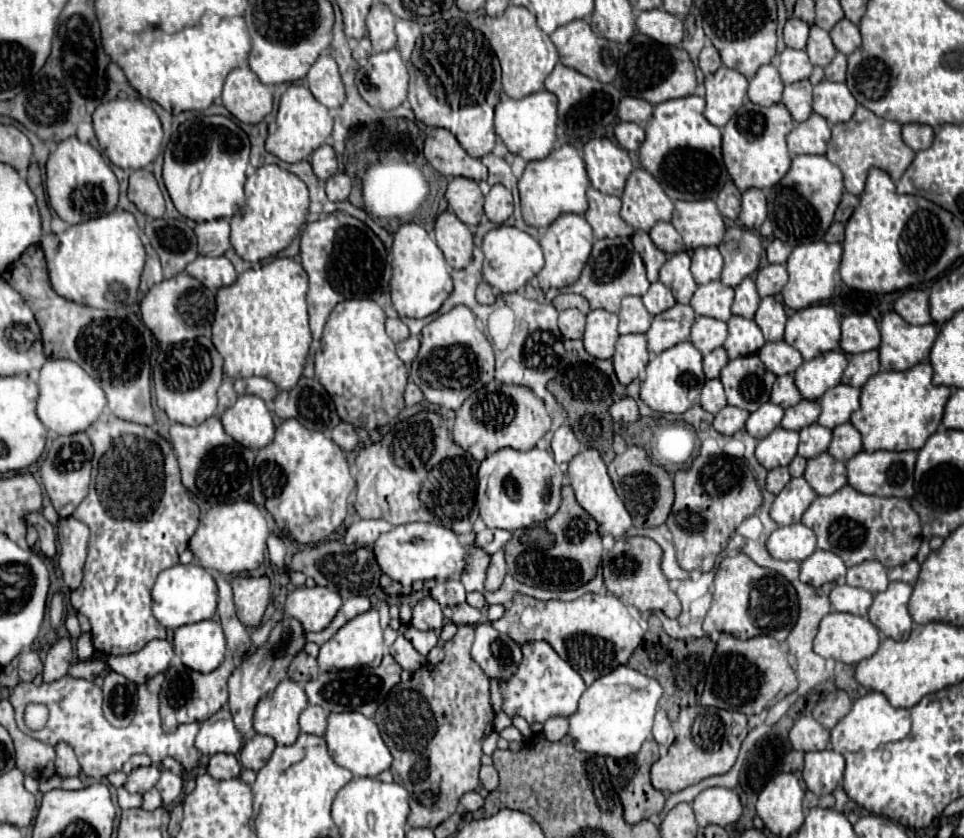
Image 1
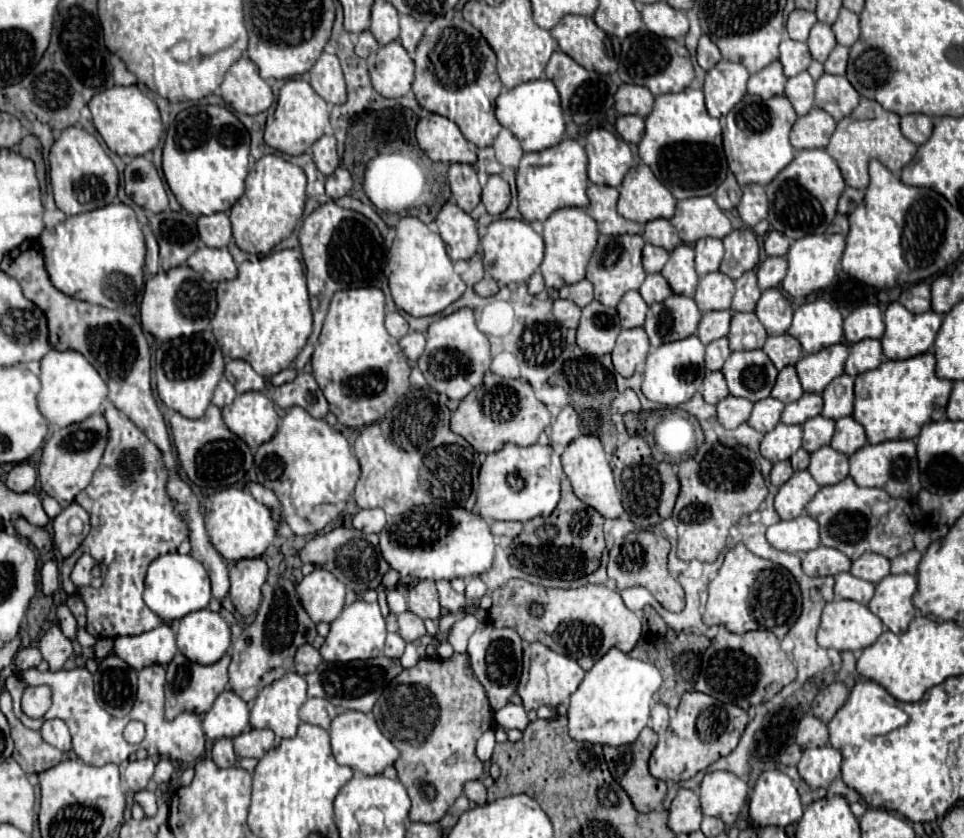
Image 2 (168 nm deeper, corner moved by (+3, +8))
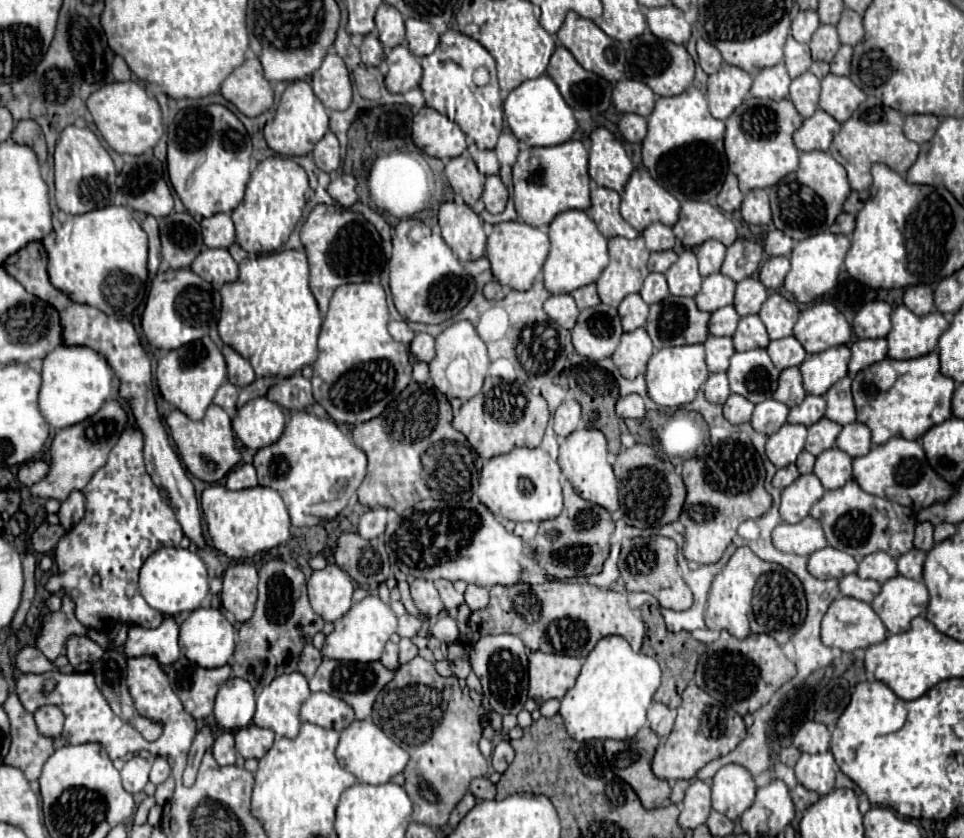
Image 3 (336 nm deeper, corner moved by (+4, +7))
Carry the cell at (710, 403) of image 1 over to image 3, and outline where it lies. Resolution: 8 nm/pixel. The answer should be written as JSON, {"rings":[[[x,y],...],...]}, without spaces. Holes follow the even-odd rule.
{"rings":[[[722,372],[720,374],[710,374],[708,380],[706,380],[706,386],[704,386],[704,394],[706,394],[708,402],[724,404],[730,396],[726,374],[722,374]]]}

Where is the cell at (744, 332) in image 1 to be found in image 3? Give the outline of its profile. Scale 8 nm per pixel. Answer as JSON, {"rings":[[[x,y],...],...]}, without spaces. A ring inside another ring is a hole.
{"rings":[[[758,314],[740,318],[738,330],[734,334],[734,346],[738,352],[754,350],[754,348],[766,348],[768,342],[770,342],[770,338],[766,334],[766,326]]]}

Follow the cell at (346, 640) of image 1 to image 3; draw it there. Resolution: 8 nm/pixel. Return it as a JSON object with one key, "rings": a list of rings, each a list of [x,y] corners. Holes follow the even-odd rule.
{"rings":[[[366,596],[356,602],[338,622],[334,622],[334,632],[326,636],[322,646],[322,656],[332,660],[350,660],[350,662],[374,662],[380,660],[384,644],[390,640],[390,634],[396,632],[396,614],[384,604],[378,596]]]}

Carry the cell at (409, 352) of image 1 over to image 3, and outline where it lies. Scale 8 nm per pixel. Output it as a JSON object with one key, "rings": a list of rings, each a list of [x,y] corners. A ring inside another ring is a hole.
{"rings":[[[416,334],[416,338],[410,344],[410,352],[414,354],[416,360],[430,362],[434,358],[434,354],[436,354],[436,350],[434,350],[434,336],[430,336],[430,334]]]}

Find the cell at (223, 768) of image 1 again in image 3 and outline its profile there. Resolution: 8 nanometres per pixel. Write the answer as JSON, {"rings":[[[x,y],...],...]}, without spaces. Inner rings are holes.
{"rings":[[[220,732],[214,742],[214,758],[220,766],[228,766],[236,762],[236,748],[234,748],[234,734],[232,732]]]}

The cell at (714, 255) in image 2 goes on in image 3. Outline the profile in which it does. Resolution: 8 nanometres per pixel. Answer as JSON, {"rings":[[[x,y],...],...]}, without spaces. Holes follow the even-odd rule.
{"rings":[[[706,240],[704,244],[694,248],[694,254],[700,262],[700,274],[706,278],[710,274],[720,272],[720,266],[726,256],[726,246],[718,240]]]}

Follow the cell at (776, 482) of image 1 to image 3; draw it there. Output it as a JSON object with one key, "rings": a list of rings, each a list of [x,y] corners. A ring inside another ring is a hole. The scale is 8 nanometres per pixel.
{"rings":[[[790,464],[790,466],[784,466],[784,468],[780,468],[776,474],[774,474],[774,478],[772,478],[772,486],[774,488],[786,488],[786,486],[790,486],[796,478],[800,476],[800,472],[798,472],[798,468],[796,468],[796,464]]]}

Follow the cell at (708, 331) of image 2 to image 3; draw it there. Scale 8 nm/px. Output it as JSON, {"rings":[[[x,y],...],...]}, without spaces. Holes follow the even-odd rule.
{"rings":[[[724,306],[716,312],[712,312],[712,318],[710,318],[710,334],[712,336],[732,336],[736,332],[736,326],[738,326],[738,312],[734,310],[734,306]]]}

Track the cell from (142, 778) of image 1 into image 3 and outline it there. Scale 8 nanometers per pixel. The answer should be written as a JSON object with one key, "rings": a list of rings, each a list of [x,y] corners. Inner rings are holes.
{"rings":[[[140,756],[130,758],[122,768],[122,786],[124,786],[124,790],[130,792],[130,794],[142,792],[142,788],[148,782],[148,774],[150,774],[150,762],[148,760],[144,760]]]}

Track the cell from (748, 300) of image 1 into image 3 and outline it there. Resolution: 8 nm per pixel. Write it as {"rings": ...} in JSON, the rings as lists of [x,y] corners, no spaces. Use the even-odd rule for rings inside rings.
{"rings":[[[746,278],[736,284],[734,308],[740,316],[758,314],[766,298],[768,298],[768,290],[764,288],[764,284],[758,278]]]}

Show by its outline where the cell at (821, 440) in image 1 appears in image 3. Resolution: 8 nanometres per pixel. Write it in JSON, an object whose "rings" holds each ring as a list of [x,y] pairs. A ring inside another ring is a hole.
{"rings":[[[822,418],[820,422],[816,422],[816,424],[812,424],[812,426],[808,428],[806,450],[808,450],[810,454],[814,454],[814,456],[818,456],[818,454],[824,452],[824,450],[830,450],[830,448],[834,446],[834,442],[836,442],[840,430],[842,430],[840,424],[832,422],[832,420],[828,420],[828,418]]]}

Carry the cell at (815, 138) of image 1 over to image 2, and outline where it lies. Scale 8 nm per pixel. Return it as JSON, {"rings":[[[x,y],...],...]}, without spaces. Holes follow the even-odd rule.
{"rings":[[[813,107],[807,115],[797,117],[791,129],[791,145],[795,149],[827,147],[833,131],[835,131],[835,119],[823,109]]]}

